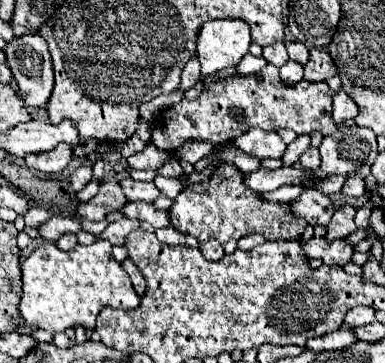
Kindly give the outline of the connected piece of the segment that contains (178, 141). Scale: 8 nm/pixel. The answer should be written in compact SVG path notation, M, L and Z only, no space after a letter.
M267 64L253 76L229 76L215 82L201 92L195 100L181 100L179 104L159 114L159 126L151 130L151 142L167 152L175 152L187 140L205 140L213 146L235 140L245 128L291 128L297 134L311 134L315 130L331 134L337 130L331 120L331 96L333 90L327 82L301 80L295 86L285 86L279 78L279 70Z

